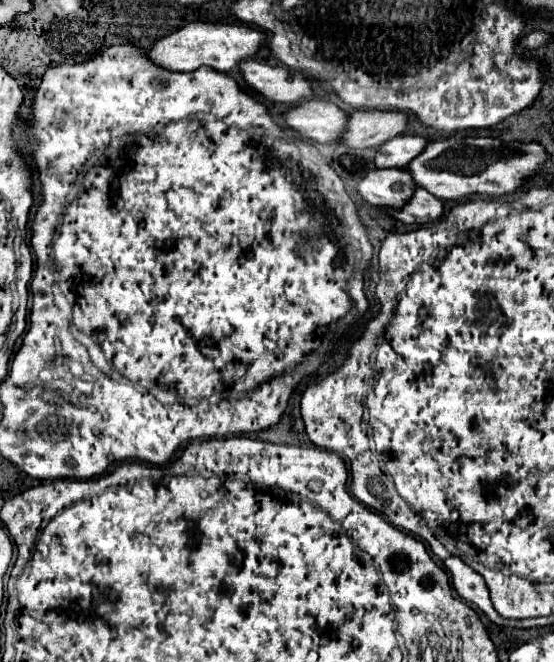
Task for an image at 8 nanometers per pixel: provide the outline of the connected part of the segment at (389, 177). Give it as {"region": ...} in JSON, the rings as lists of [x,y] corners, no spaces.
{"region":[[[375,169],[361,177],[355,191],[371,205],[399,207],[415,189],[411,187],[411,179],[403,175],[403,169]]]}

